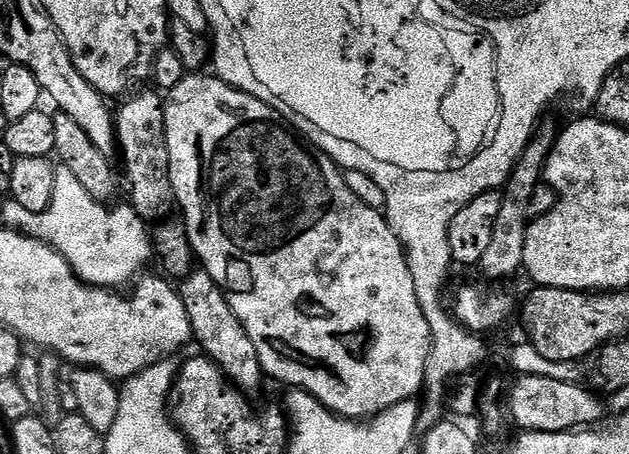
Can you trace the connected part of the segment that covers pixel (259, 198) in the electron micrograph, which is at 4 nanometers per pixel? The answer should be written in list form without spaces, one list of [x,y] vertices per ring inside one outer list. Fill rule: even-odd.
[[[201,71],[190,72],[174,89],[168,90],[167,96],[164,98],[167,151],[170,152],[170,183],[173,184],[173,196],[176,208],[177,205],[181,208],[179,213],[185,220],[186,231],[190,239],[190,247],[193,249],[194,258],[199,262],[200,268],[209,273],[211,279],[215,279],[217,286],[225,292],[225,298],[231,307],[231,311],[237,316],[239,323],[243,323],[247,335],[251,335],[251,343],[255,343],[255,351],[259,351],[259,363],[261,364],[262,374],[266,378],[274,377],[275,380],[282,381],[285,387],[296,387],[307,391],[315,399],[319,399],[319,403],[327,406],[331,413],[337,414],[338,417],[347,417],[350,419],[368,419],[395,403],[403,403],[404,401],[416,398],[418,396],[416,393],[419,391],[421,393],[425,385],[425,368],[427,367],[428,353],[432,347],[432,333],[424,318],[423,311],[420,310],[419,300],[416,299],[415,283],[412,282],[411,271],[408,269],[406,252],[401,246],[400,239],[391,231],[389,222],[385,219],[384,212],[367,207],[367,203],[355,199],[355,195],[351,195],[350,189],[347,188],[344,172],[342,172],[339,166],[326,153],[322,153],[314,145],[310,145],[302,140],[296,132],[286,128],[282,124],[283,118],[280,113],[273,112],[272,108],[262,103],[259,99],[255,99],[250,93],[244,93],[238,89],[231,88],[220,77],[216,75],[204,77],[205,75]]]

